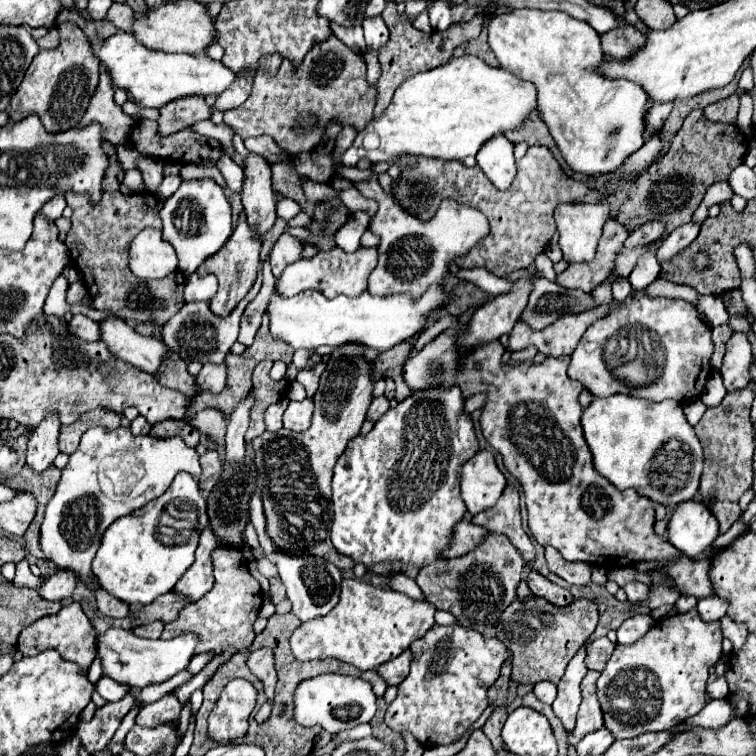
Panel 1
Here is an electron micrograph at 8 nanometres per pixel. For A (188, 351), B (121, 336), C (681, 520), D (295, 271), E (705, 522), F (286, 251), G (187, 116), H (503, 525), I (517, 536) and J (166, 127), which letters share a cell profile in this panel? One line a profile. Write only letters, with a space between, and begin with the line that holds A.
A
B
C E
D
F
G J
H I

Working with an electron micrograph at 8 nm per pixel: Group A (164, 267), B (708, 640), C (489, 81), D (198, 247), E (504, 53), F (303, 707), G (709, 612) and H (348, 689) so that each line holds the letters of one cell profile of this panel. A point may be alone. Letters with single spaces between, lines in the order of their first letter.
A
B
C
D
E
F H
G

